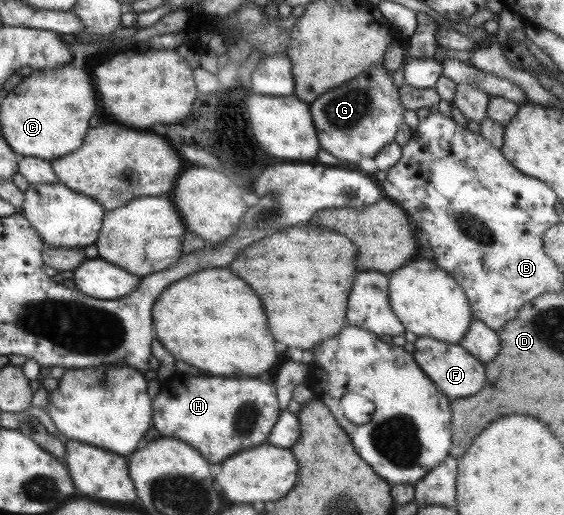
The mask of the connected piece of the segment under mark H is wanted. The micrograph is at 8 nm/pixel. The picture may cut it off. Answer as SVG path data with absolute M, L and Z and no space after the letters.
M184 377L180 381L161 382L162 389L151 400L151 424L160 437L174 438L192 445L208 463L220 463L232 453L267 441L279 416L275 387L260 379L226 379L226 377Z

